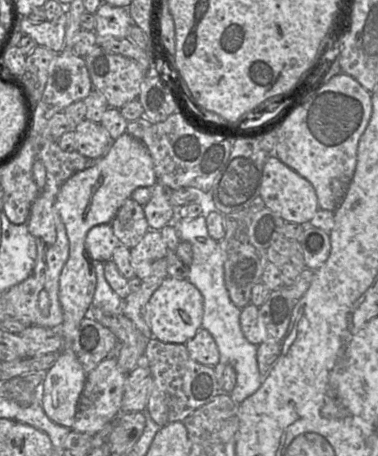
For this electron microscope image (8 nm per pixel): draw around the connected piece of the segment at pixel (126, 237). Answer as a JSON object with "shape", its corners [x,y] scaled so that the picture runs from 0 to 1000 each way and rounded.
{"shape":[[[341,434],[291,487],[302,515],[339,544],[360,539],[397,502],[381,456]]]}

